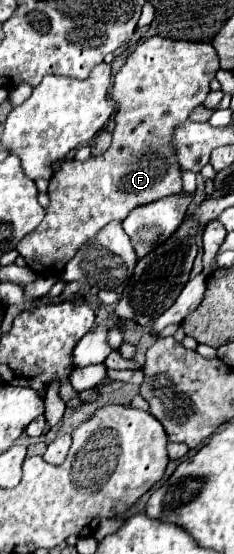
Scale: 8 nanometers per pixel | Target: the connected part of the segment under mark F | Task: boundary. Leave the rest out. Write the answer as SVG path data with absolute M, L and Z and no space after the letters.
M152 36L138 44L114 76L110 90L110 100L118 104L110 148L86 162L62 162L48 186L50 206L44 220L16 246L36 276L60 276L82 244L90 242L106 224L124 222L138 204L182 192L182 168L178 168L172 142L174 130L188 122L192 110L204 102L218 68L218 54L210 42Z

